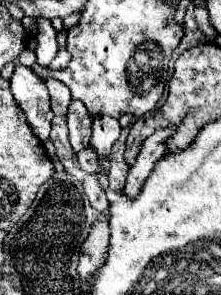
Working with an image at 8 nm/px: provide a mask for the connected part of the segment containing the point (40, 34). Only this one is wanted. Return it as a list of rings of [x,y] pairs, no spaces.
[[[36,19],[38,23],[38,31],[36,31],[36,41],[38,41],[38,49],[36,49],[36,57],[38,63],[48,67],[50,61],[54,59],[58,45],[56,45],[56,31],[52,27],[52,23],[48,19]]]

